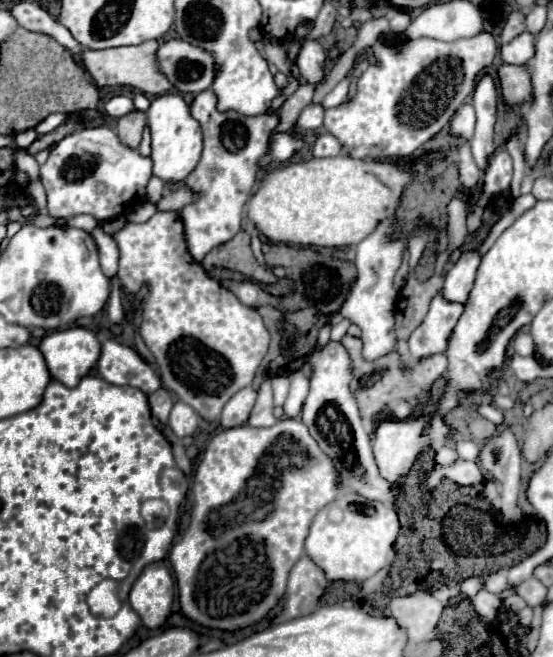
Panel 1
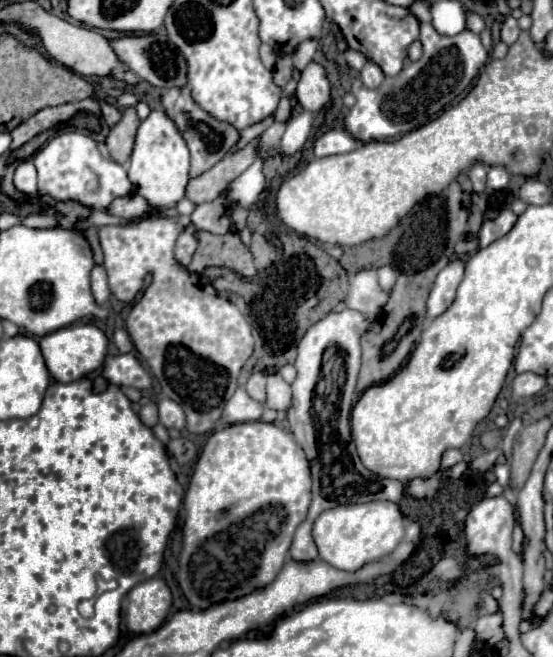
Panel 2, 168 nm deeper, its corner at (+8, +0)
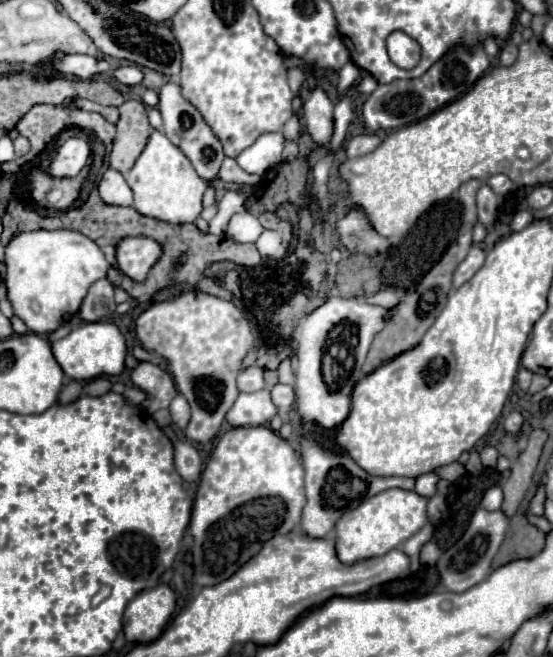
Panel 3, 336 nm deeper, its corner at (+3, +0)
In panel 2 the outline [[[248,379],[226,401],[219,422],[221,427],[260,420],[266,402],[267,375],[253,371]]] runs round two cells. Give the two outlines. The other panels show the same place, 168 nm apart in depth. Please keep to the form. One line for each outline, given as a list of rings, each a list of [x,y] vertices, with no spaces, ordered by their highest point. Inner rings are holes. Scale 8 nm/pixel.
[[[252,372],[248,377],[249,381],[243,384],[243,388],[250,395],[251,399],[264,405],[266,402],[267,375],[264,372]]]
[[[240,386],[237,388],[230,400],[226,401],[220,417],[221,427],[260,420],[264,405],[251,399],[247,391]]]

